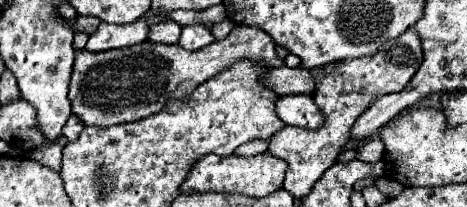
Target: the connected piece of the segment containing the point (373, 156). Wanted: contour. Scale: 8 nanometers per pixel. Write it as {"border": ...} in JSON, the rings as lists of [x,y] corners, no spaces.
{"border":[[[380,138],[370,140],[370,142],[362,144],[360,148],[356,148],[356,154],[358,154],[358,160],[368,162],[368,164],[376,164],[376,162],[380,162],[382,156],[384,156],[384,144],[382,144]]]}

